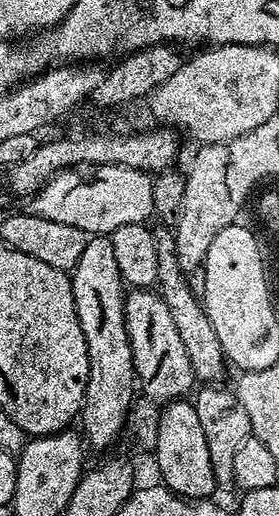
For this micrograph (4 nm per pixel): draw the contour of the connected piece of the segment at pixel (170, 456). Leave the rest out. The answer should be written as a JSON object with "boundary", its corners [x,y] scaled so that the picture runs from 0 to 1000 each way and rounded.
{"boundary":[[[667,771],[606,777],[581,793],[566,822],[566,845],[545,886],[573,911],[584,944],[667,969],[724,969],[756,963],[781,946],[767,907],[753,899],[738,845],[713,816],[699,785]]]}

